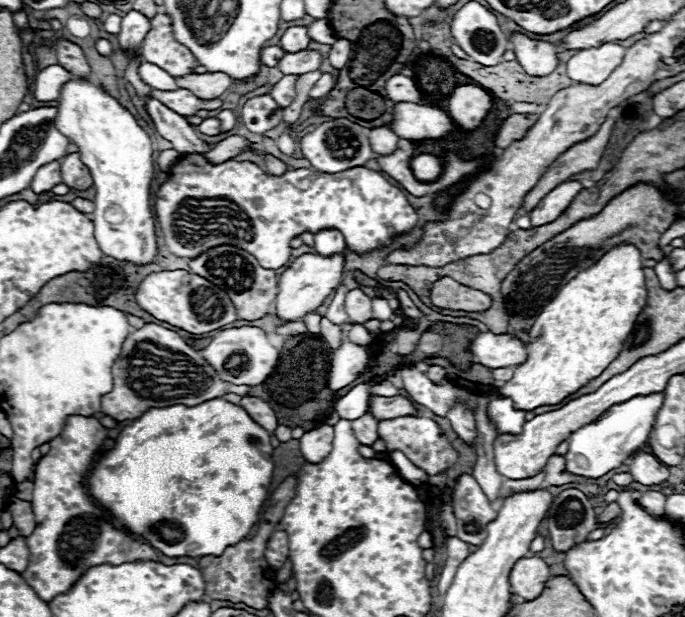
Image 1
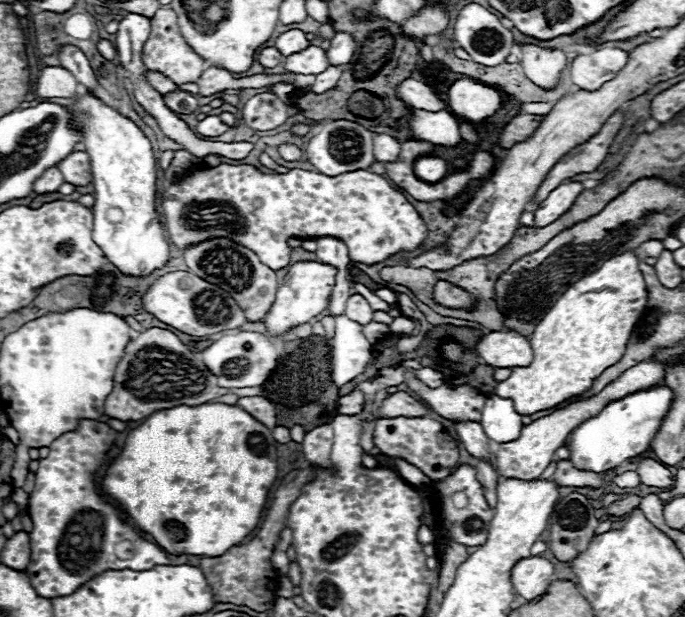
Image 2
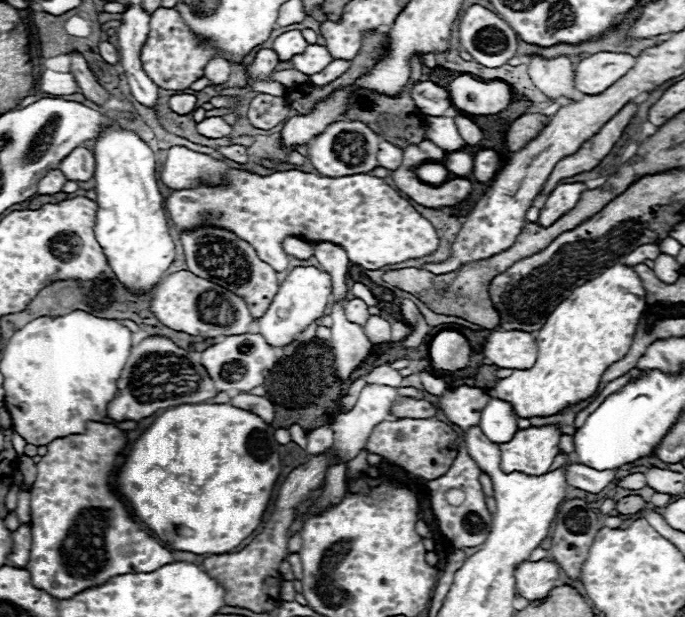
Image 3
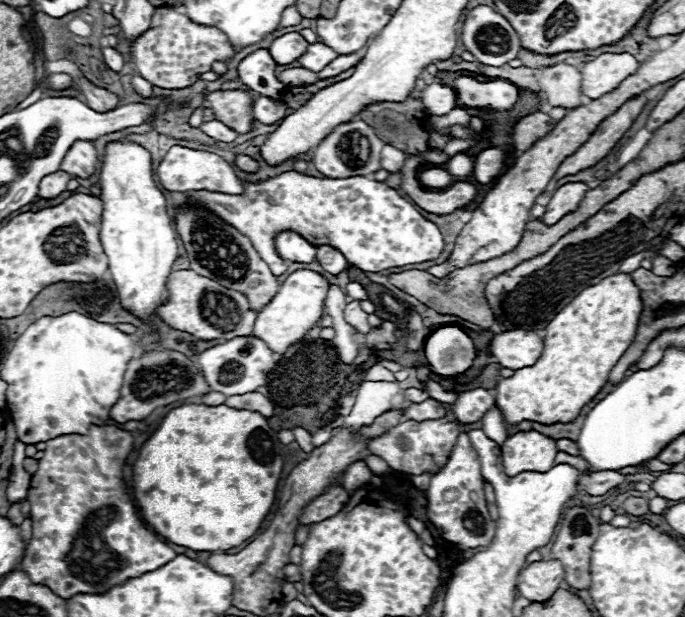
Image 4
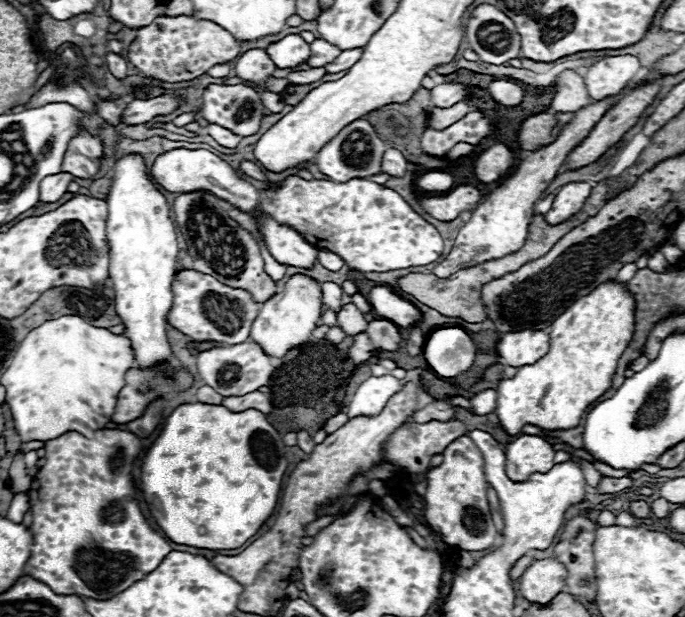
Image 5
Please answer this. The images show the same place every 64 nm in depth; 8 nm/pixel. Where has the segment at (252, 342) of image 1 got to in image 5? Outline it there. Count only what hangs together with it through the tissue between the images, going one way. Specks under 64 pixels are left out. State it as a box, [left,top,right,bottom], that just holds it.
[196,342,274,396]

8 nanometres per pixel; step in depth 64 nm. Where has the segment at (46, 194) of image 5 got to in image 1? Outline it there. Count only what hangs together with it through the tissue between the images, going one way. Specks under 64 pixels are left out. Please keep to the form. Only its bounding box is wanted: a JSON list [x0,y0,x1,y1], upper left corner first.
[30,162,62,194]

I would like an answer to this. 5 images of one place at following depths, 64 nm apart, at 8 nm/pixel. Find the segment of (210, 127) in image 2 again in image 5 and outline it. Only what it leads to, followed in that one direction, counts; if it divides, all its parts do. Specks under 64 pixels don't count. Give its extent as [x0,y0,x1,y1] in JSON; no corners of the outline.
[204,124,242,148]

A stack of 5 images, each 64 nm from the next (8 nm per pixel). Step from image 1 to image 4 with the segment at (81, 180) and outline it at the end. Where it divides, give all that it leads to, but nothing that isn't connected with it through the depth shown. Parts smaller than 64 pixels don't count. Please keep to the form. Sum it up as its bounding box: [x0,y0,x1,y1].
[60,140,98,178]

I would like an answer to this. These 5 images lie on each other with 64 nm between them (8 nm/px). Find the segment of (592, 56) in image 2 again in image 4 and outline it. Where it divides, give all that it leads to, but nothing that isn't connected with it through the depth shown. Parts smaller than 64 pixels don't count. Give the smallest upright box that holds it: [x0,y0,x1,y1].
[582,54,640,100]

